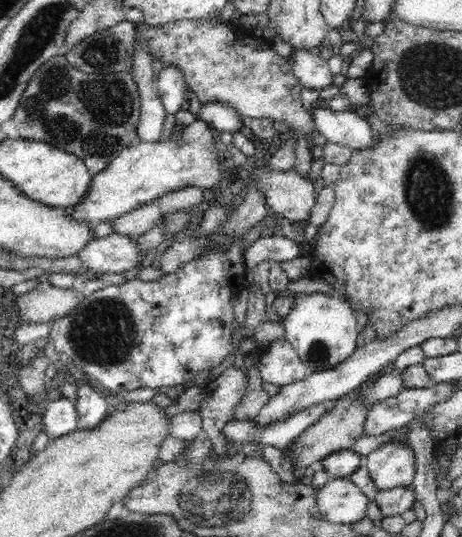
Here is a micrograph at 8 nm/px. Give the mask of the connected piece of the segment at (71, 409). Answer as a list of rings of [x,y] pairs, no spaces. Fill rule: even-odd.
[[[64,396],[49,401],[42,420],[44,432],[51,439],[63,438],[78,428],[78,418],[76,405]]]

